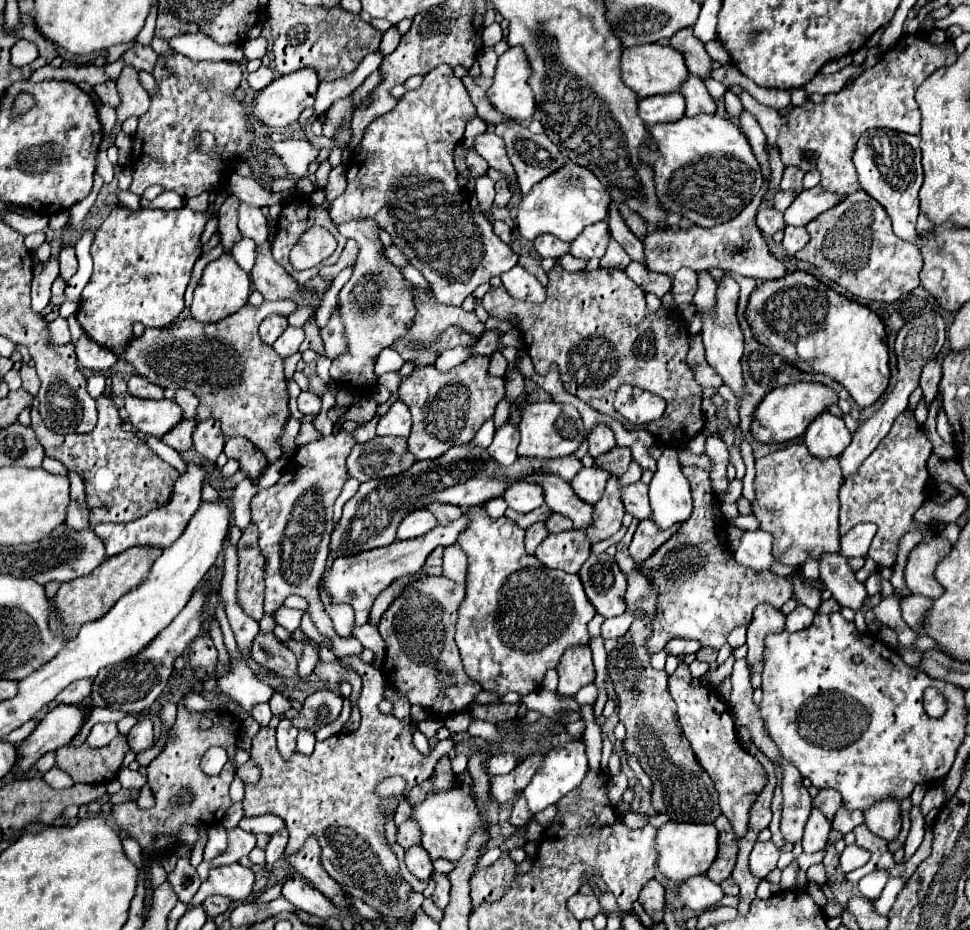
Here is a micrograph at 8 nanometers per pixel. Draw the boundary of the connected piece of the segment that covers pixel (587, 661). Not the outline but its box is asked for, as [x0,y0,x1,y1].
[556,647,596,697]

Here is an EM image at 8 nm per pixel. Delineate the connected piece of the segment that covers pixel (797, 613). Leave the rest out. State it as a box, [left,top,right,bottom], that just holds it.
[786,605,814,633]

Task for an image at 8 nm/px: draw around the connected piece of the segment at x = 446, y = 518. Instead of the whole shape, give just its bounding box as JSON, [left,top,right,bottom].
[428,503,464,525]

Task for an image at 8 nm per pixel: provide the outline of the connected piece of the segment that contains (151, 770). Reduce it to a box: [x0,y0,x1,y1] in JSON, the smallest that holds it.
[112,703,240,853]

